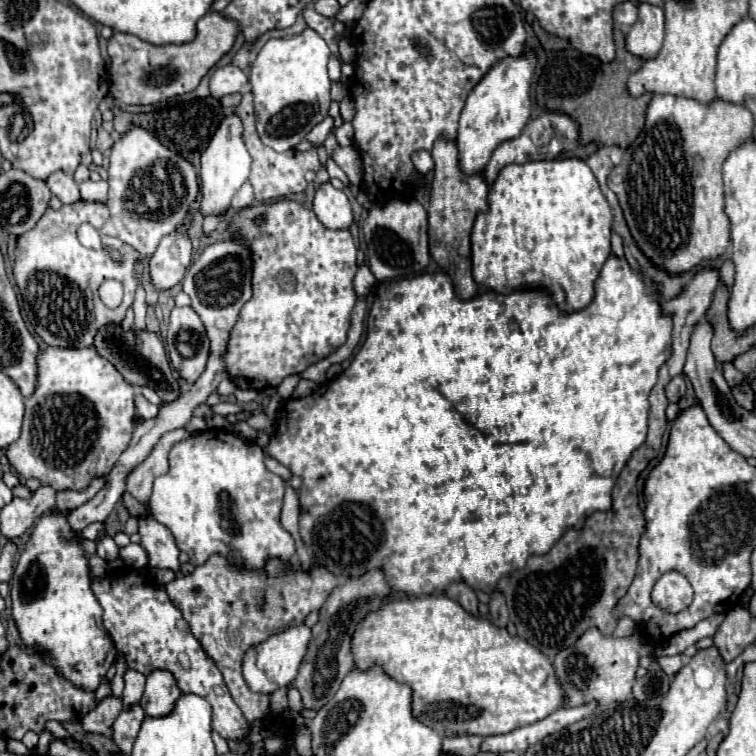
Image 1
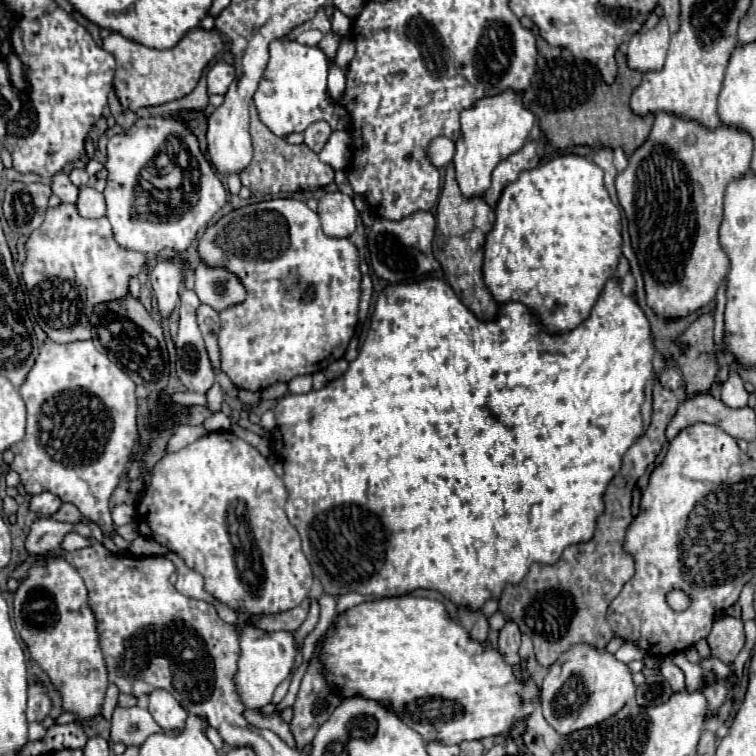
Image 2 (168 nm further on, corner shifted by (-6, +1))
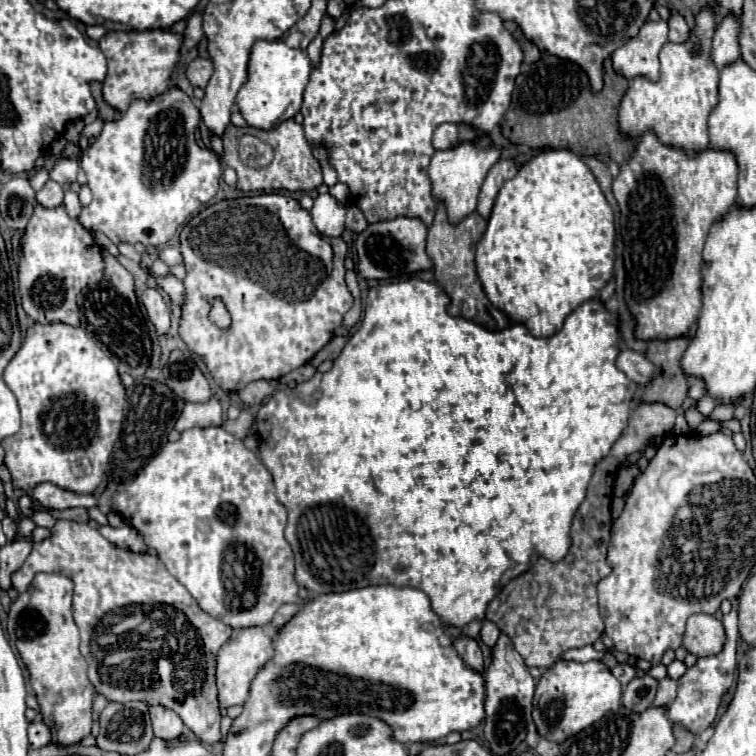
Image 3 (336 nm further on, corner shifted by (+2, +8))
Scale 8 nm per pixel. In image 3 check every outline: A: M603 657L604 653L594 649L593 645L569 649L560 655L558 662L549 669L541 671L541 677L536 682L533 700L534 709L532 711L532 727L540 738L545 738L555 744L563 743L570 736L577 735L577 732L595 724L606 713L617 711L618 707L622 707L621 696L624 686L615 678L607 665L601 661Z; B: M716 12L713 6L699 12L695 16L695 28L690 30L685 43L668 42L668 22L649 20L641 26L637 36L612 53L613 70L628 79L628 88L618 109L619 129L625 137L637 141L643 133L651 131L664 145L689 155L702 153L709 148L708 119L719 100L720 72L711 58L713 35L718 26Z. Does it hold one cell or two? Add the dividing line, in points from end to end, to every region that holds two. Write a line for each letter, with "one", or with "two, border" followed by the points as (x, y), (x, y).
A: two, border (558, 660), (568, 659), (579, 662), (593, 659), (600, 660)
B: two, border (668, 42), (659, 51), (659, 74), (655, 80), (639, 75), (628, 80)

